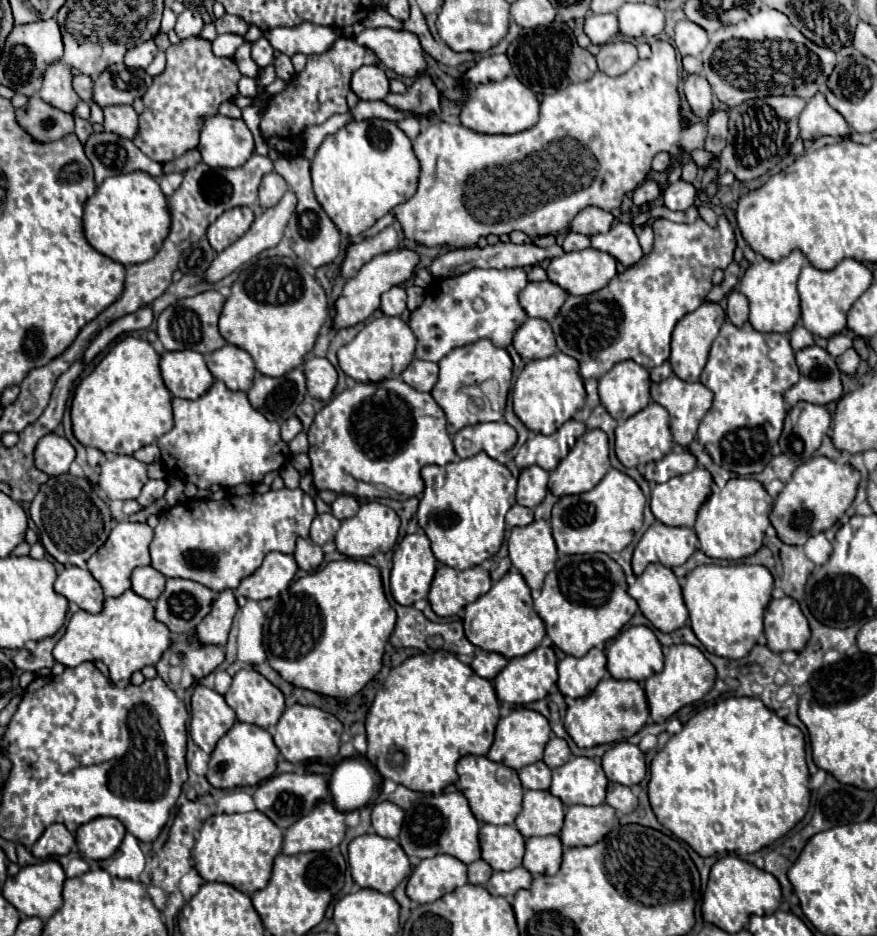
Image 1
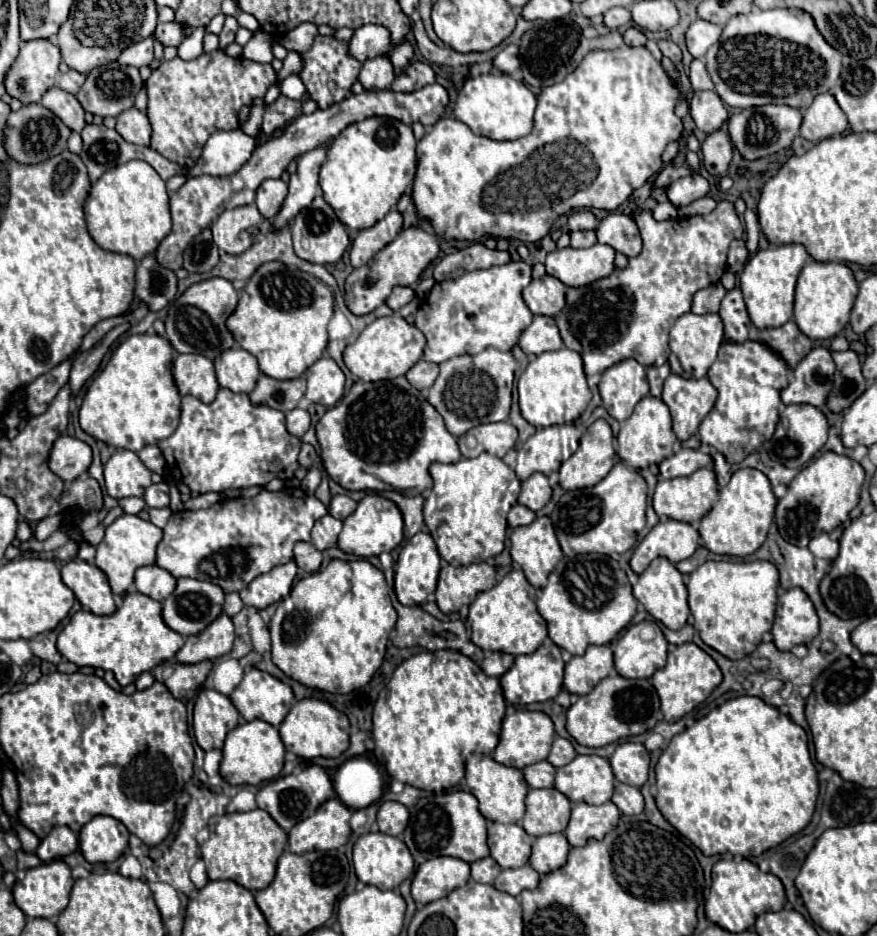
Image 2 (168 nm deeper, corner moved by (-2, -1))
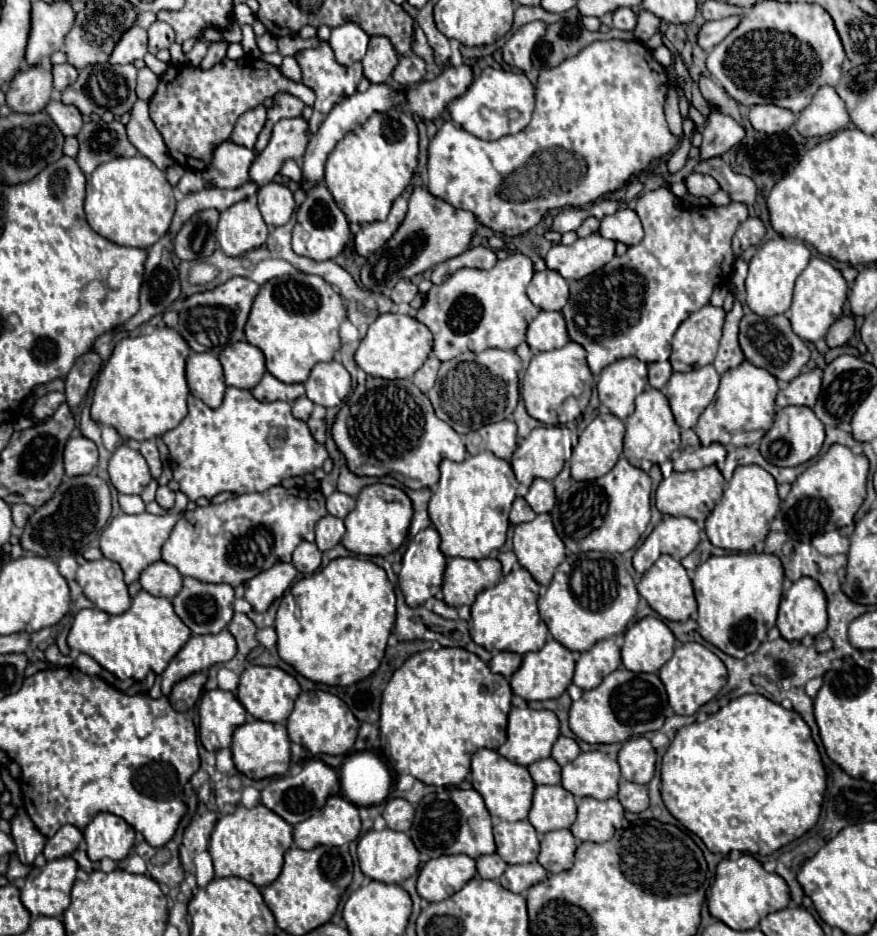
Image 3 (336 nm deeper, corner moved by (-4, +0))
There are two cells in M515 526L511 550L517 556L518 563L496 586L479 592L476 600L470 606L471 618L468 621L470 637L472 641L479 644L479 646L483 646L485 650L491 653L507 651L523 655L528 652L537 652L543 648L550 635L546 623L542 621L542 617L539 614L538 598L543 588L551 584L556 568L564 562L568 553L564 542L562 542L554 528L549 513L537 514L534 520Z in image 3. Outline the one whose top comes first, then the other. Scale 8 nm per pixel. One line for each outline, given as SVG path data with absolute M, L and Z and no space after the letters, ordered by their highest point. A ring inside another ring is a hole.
M537 514L534 520L515 526L511 550L518 558L517 564L523 566L542 588L548 587L552 582L556 568L564 562L568 553L564 542L554 528L550 514Z
M516 564L496 586L477 594L470 606L469 634L472 641L488 652L516 652L523 655L542 649L549 639L549 630L539 614L538 598L543 588L523 566Z

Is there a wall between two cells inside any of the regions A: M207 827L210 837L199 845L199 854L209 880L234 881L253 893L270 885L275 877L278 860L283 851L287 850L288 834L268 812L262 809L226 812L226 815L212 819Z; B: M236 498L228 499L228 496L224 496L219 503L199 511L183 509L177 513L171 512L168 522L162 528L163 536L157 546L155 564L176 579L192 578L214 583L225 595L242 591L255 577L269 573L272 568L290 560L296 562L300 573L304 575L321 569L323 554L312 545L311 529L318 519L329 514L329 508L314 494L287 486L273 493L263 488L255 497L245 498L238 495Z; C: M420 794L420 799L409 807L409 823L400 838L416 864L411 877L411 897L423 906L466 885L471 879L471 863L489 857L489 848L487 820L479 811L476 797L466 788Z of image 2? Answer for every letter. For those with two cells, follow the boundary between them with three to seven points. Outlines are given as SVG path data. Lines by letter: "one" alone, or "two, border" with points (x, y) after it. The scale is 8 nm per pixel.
A: one
B: two, border (310, 542), (300, 540), (292, 549), (293, 559)
C: two, border (470, 864), (454, 856), (438, 855), (416, 865)

